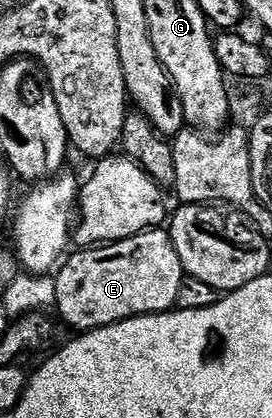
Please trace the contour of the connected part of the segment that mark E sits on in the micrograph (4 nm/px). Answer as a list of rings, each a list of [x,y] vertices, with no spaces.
[[[148,229],[116,243],[76,252],[76,255],[66,256],[54,276],[54,310],[59,311],[60,317],[72,327],[72,332],[101,329],[123,319],[157,315],[175,307],[177,289],[181,289],[185,272],[181,257],[177,257],[177,249],[166,230]]]

